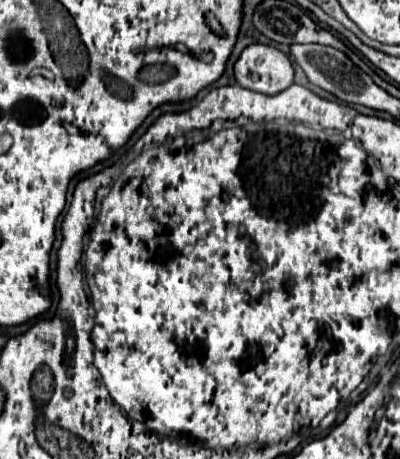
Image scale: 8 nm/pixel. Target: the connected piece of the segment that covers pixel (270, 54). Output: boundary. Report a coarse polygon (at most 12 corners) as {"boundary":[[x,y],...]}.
{"boundary":[[250,44],[234,64],[240,86],[276,94],[292,64],[274,46]]}

